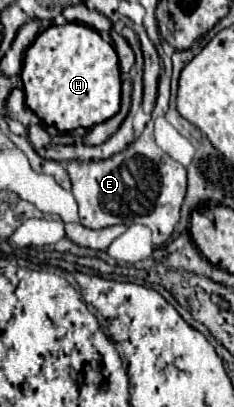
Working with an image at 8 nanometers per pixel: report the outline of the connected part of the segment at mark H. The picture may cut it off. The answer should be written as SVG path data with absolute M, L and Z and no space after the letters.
M68 22L64 26L50 26L30 44L24 58L22 82L28 108L46 124L56 126L60 132L72 132L76 128L92 128L108 118L112 118L120 110L120 66L116 50L102 40L102 36L84 26Z

